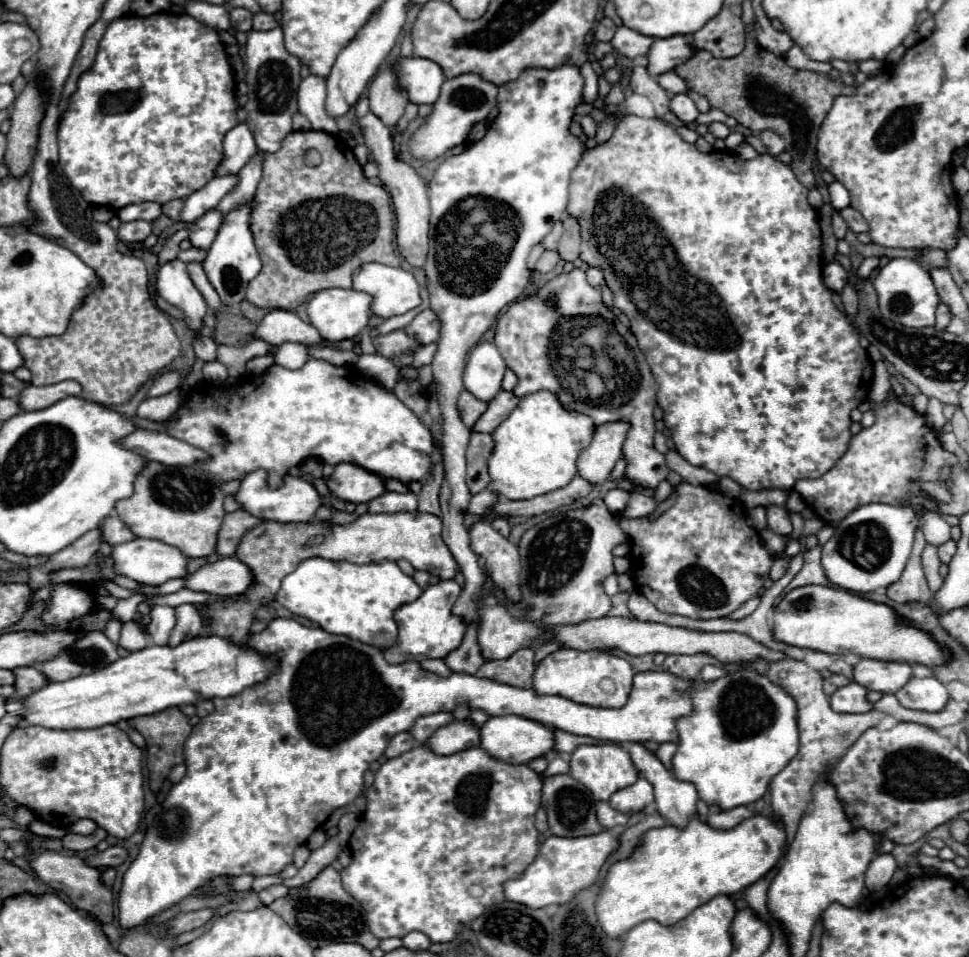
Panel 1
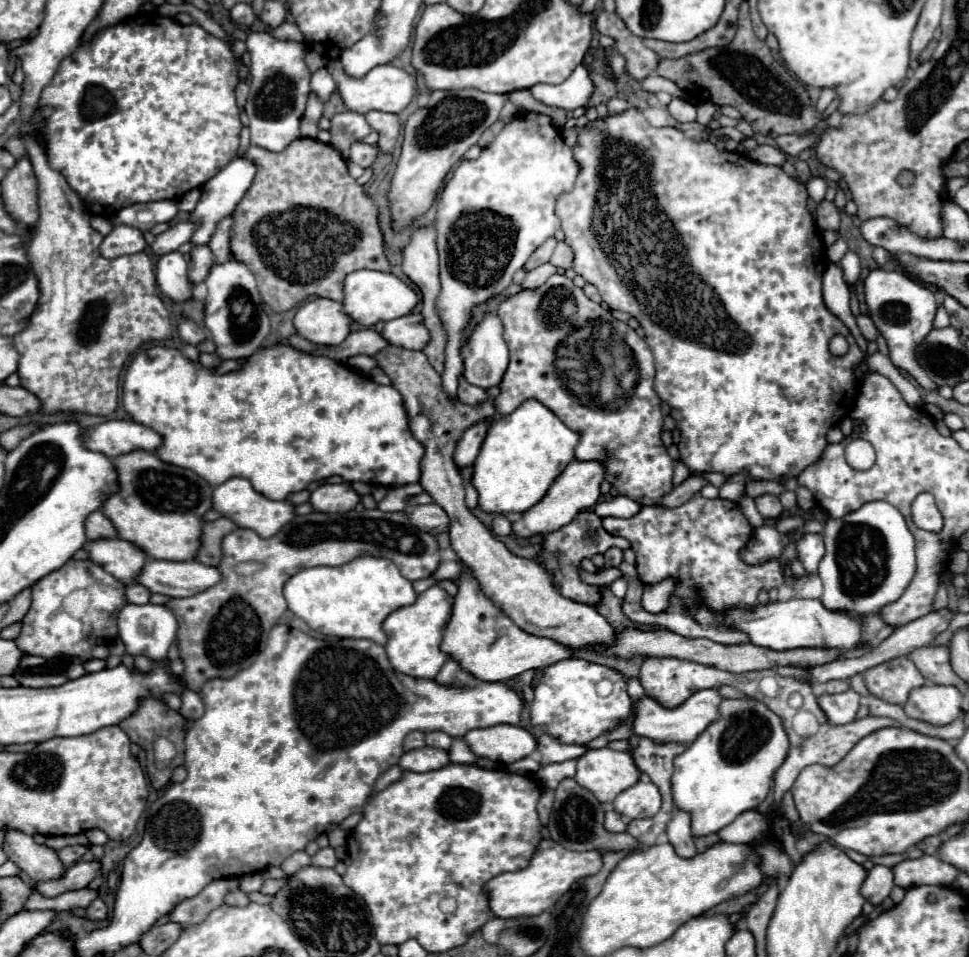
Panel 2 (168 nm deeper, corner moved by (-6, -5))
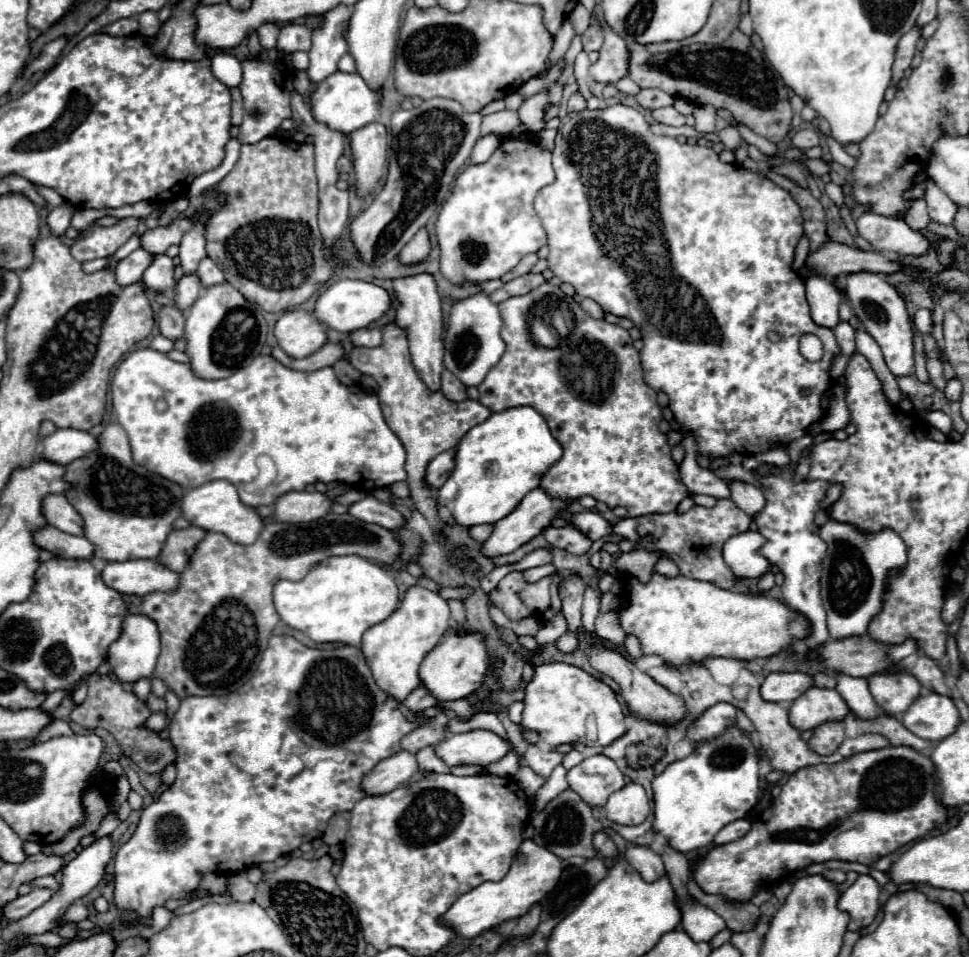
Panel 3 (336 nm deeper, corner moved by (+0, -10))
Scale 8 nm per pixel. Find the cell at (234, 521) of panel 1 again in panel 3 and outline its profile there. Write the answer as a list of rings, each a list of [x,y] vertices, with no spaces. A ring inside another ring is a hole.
[[[187,527],[179,531],[171,531],[167,537],[167,543],[163,543],[163,555],[159,555],[159,563],[163,563],[167,569],[181,573],[195,551],[197,543],[205,537],[205,531],[199,527]]]

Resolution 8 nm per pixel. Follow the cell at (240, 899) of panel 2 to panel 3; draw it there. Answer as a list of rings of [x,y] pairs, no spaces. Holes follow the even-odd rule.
[[[207,873],[201,879],[201,889],[207,889],[211,893],[219,893],[225,889],[225,877],[223,875],[215,875],[215,873]]]

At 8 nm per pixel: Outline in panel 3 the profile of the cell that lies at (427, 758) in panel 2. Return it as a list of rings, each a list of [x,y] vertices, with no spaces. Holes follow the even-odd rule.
[[[401,751],[397,755],[391,755],[389,759],[383,759],[383,763],[377,763],[375,771],[371,771],[371,775],[363,777],[361,789],[367,795],[391,793],[399,785],[407,783],[415,769],[417,769],[415,757],[407,751]]]

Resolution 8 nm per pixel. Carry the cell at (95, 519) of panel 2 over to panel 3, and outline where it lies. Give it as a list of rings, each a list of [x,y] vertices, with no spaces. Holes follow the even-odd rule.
[[[45,495],[43,503],[41,503],[41,511],[49,525],[53,525],[65,533],[71,533],[71,535],[83,535],[81,517],[67,503],[67,499],[63,495]]]

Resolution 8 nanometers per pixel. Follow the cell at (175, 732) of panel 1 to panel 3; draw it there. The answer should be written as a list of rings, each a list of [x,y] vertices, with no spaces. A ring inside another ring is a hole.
[[[97,673],[91,675],[87,679],[87,687],[89,687],[87,699],[71,711],[73,723],[87,727],[87,729],[95,729],[95,727],[107,729],[121,745],[121,751],[127,757],[131,757],[147,773],[161,773],[169,763],[175,761],[177,753],[175,753],[173,745],[143,727],[145,719],[151,715],[151,711],[147,709],[147,705],[143,701],[139,701],[133,693],[127,693],[117,681],[113,681],[107,675],[97,675]],[[153,755],[157,755],[157,759],[149,761],[149,757],[153,757]]]

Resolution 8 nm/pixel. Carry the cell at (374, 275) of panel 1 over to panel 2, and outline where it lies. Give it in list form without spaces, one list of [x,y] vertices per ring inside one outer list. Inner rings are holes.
[[[357,270],[345,278],[343,310],[363,326],[375,326],[377,322],[389,322],[393,318],[401,318],[409,314],[417,304],[419,304],[417,292],[391,272]]]

